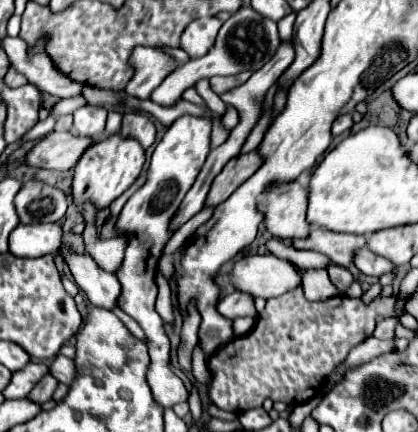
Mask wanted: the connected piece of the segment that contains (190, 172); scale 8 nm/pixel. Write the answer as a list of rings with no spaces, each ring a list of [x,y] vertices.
[[[184,114],[172,122],[172,126],[166,130],[160,144],[154,148],[150,168],[148,168],[148,180],[146,184],[124,204],[120,216],[118,216],[118,228],[128,234],[128,248],[122,266],[114,272],[122,292],[118,298],[118,306],[132,316],[140,328],[146,334],[146,346],[150,354],[150,368],[148,368],[148,386],[152,390],[152,398],[156,404],[164,408],[172,408],[174,404],[188,400],[188,390],[184,382],[172,372],[170,368],[170,340],[164,332],[164,320],[154,310],[156,300],[156,266],[162,256],[164,244],[170,238],[168,222],[172,220],[180,198],[188,192],[188,186],[192,186],[192,180],[196,180],[196,172],[200,172],[208,152],[210,152],[210,130],[212,122],[210,118],[198,118]]]

